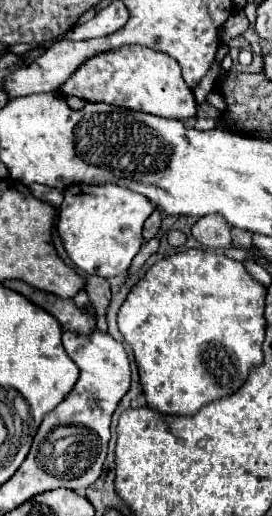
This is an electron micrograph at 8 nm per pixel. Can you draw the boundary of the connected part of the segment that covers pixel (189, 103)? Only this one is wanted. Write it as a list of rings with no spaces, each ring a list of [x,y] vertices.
[[[126,45],[118,49],[104,51],[86,59],[68,81],[64,81],[58,89],[62,97],[80,97],[84,101],[104,101],[110,105],[144,111],[168,119],[192,119],[196,117],[196,99],[192,89],[184,83],[180,75],[180,67],[176,59],[170,55],[142,47],[142,45]]]

